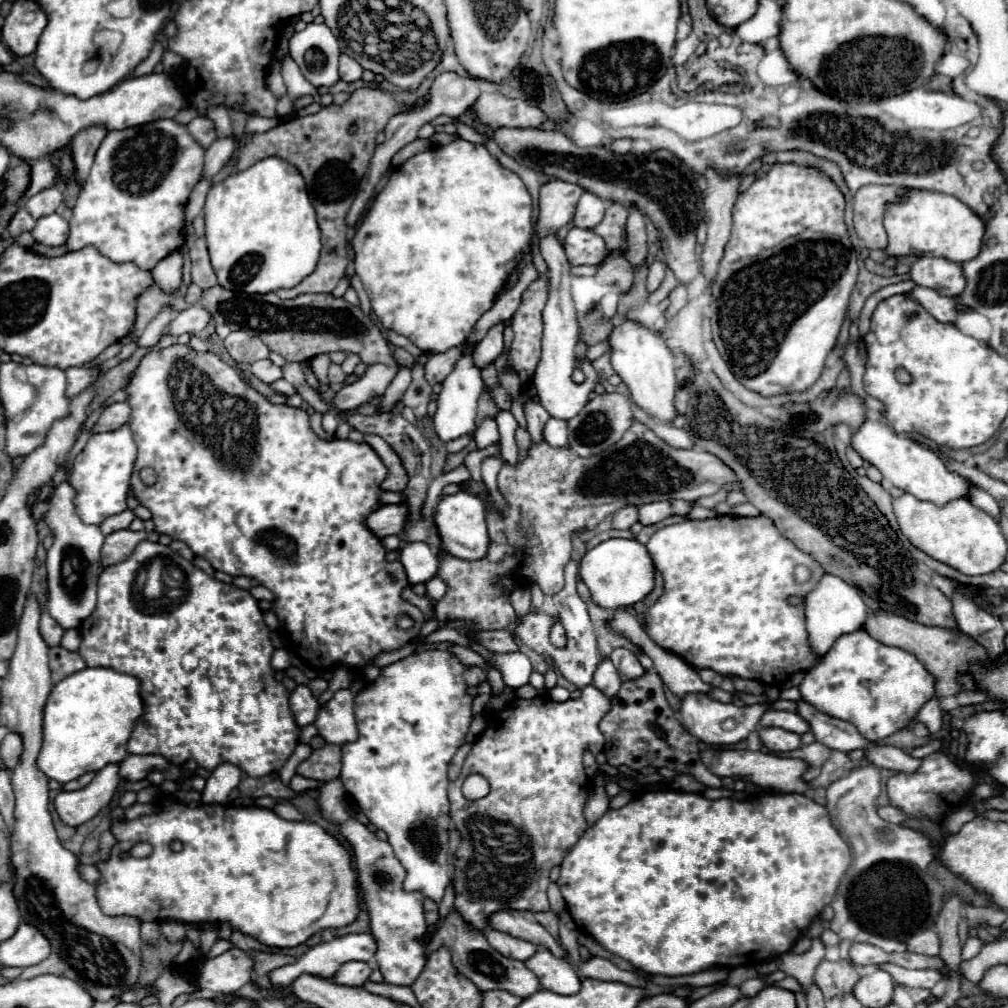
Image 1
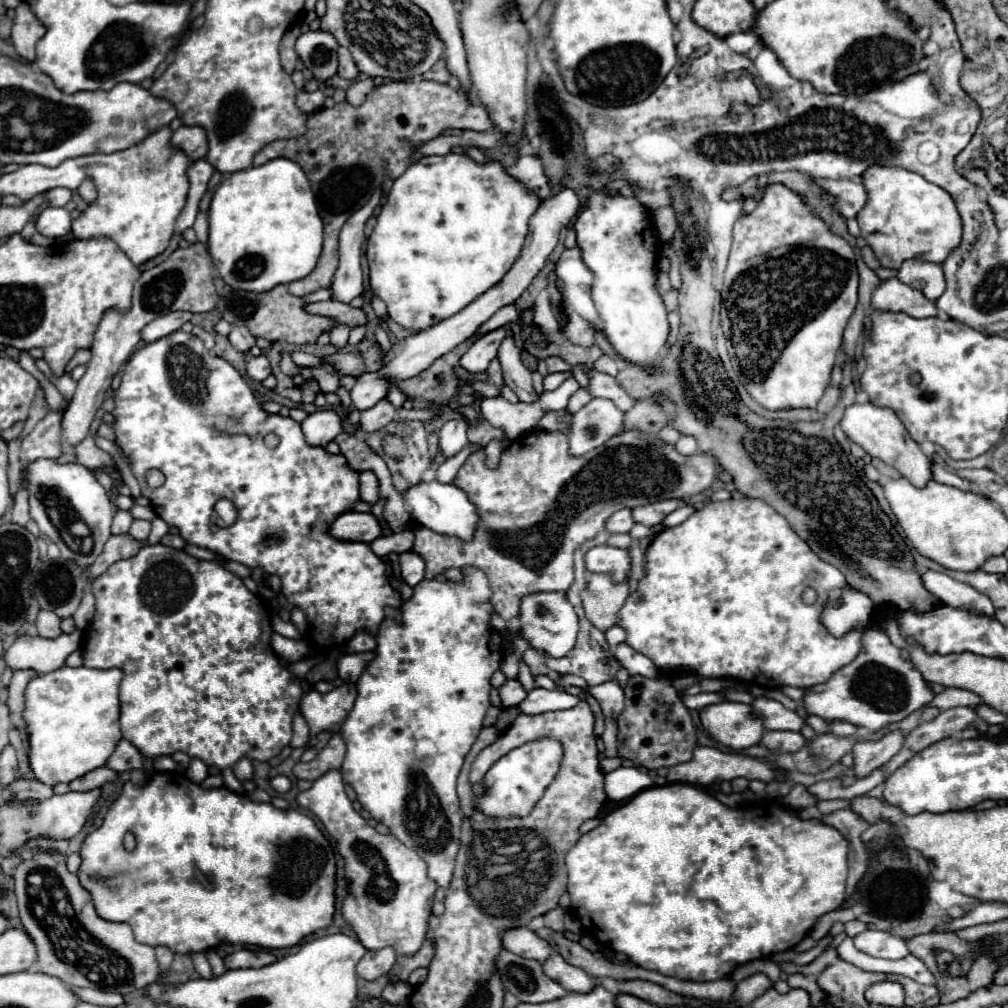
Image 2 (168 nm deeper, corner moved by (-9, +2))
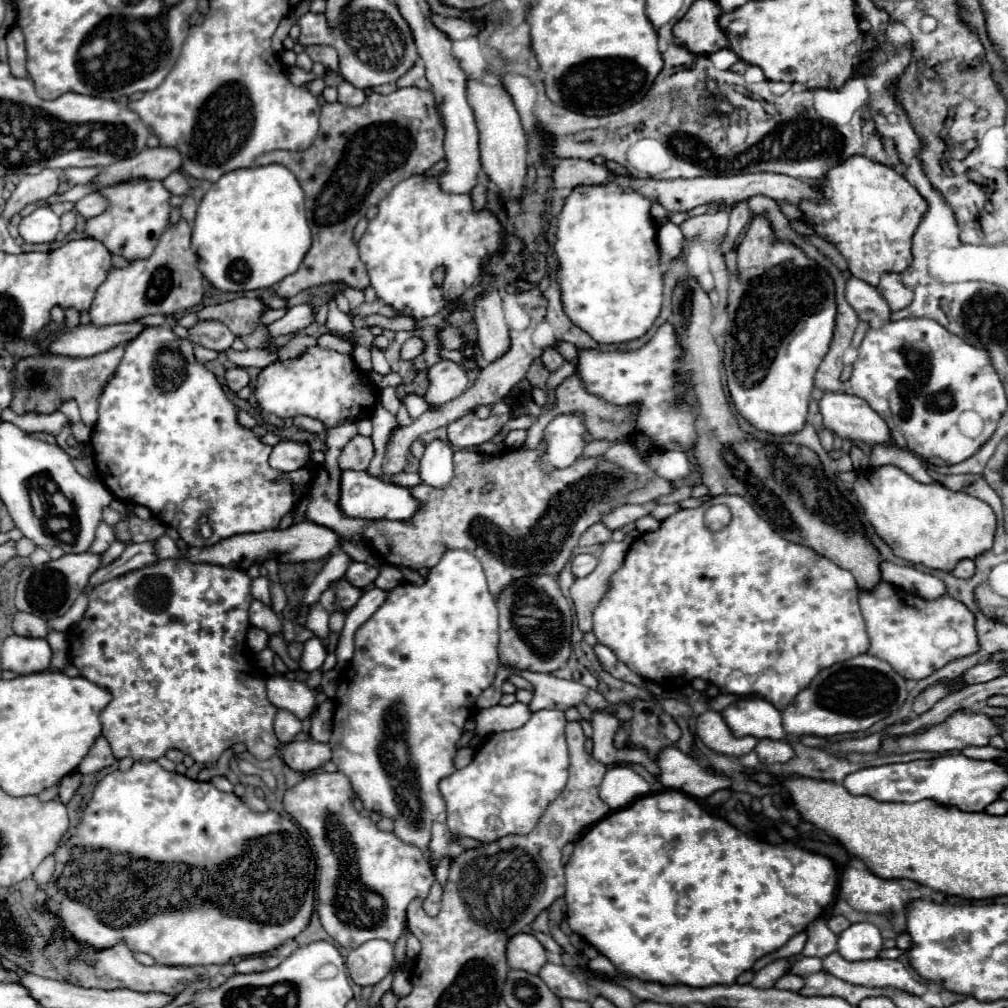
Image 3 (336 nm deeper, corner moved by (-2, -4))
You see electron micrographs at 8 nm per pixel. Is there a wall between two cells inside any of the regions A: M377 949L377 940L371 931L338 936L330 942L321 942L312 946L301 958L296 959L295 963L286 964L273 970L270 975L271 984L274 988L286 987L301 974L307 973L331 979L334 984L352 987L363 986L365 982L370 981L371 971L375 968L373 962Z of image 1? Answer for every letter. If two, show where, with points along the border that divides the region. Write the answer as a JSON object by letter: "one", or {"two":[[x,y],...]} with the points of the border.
{"A":{"two":[[372,963],[361,960],[345,961],[331,978]]}}

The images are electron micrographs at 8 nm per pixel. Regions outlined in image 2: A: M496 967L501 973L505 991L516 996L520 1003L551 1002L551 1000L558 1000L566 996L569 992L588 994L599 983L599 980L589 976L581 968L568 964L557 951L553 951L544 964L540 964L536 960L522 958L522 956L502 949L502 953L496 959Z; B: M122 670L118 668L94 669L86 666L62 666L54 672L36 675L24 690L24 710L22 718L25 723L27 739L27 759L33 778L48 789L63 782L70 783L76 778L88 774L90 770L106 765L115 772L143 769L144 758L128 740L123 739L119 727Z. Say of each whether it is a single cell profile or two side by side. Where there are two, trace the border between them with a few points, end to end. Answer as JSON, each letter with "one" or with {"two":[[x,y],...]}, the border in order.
{"A":{"two":[[542,964],[543,971],[568,992]]},"B":{"two":[[122,739],[115,745],[115,748],[105,760],[105,764]]}}

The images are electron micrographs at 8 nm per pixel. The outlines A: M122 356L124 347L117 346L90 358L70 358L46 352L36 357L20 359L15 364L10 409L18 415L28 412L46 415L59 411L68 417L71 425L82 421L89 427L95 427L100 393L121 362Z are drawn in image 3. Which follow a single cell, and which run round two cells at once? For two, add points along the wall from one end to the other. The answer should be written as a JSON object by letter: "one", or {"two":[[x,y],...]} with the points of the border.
{"A":{"two":[[57,410],[57,407],[64,400],[72,398],[76,402],[81,420]]}}

